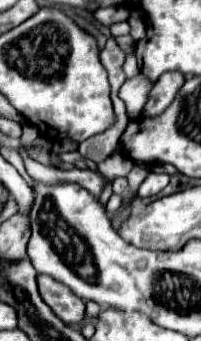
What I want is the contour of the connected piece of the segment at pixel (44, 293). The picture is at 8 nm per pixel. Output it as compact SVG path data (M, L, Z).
M38 274L36 282L42 300L52 308L52 312L60 320L64 320L66 324L82 322L86 306L82 300L78 300L78 296L74 296L74 292L70 292L70 288L66 288L66 284L58 284L58 280L46 274Z

